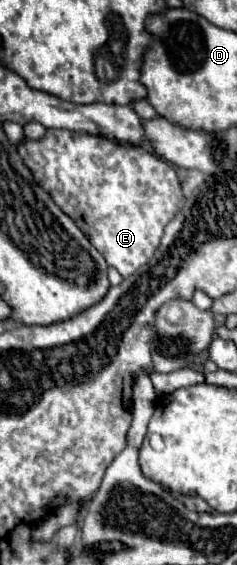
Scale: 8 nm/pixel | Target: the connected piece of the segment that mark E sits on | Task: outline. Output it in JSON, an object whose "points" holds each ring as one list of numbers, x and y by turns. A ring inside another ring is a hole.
{"points":[[47,130,47,134,39,140,25,138,19,142,17,152,33,172,35,182,49,192,55,204,71,220,75,220,75,224,83,230,83,234,99,250,107,264,117,268,123,278,135,274,137,268,151,260,159,248,165,226,175,218,175,212,179,212,183,204,183,192,173,166,139,146,125,148,121,144,109,142,107,138,91,136,85,132]]}

